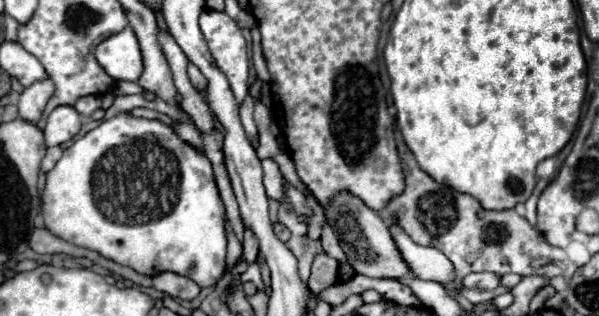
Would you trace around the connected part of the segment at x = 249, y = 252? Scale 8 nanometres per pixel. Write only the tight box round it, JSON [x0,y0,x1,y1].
[243,226,259,264]

